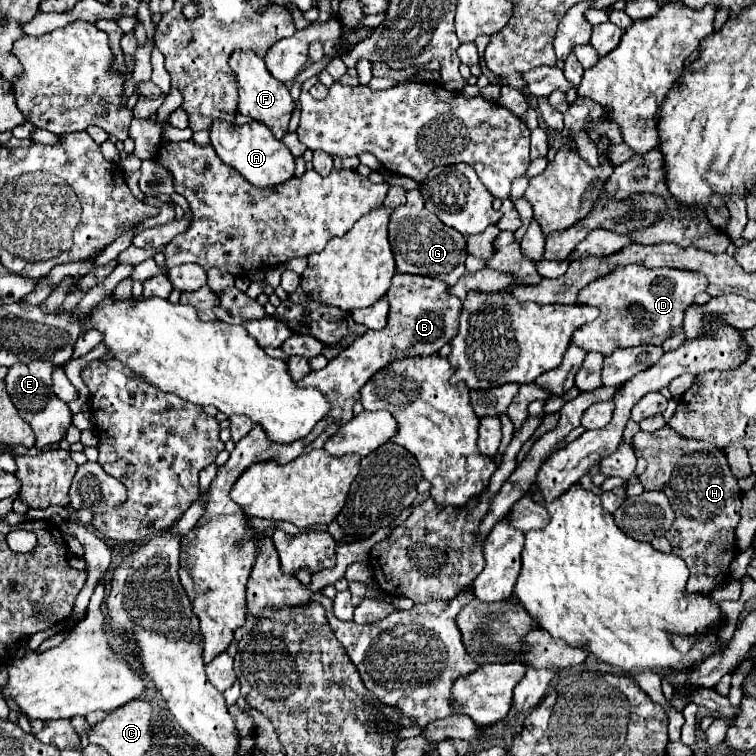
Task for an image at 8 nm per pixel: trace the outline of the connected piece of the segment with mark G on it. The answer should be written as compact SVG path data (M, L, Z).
M408 190L408 202L392 212L388 238L396 258L398 272L432 276L446 282L448 286L452 286L464 274L464 260L468 256L464 236L452 230L450 226L444 226L434 212L428 212L424 208L424 198L418 190Z

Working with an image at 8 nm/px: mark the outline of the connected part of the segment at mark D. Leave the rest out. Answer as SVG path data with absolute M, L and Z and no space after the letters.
M632 264L632 266L624 266L624 268L616 268L616 272L608 272L608 276L602 276L602 278L596 278L592 284L588 284L586 288L582 288L577 296L577 301L581 304L588 306L594 306L600 310L600 316L592 322L592 324L586 324L584 328L578 328L572 336L572 344L576 344L578 348L584 348L586 352L600 352L600 354L612 354L616 348L630 348L630 346L640 346L640 344L654 344L654 346L662 346L662 342L676 334L680 328L682 328L682 322L684 322L684 312L688 306L694 304L694 298L702 292L706 292L708 284L704 280L704 276L700 276L700 272L686 272L682 268L640 268L640 264Z

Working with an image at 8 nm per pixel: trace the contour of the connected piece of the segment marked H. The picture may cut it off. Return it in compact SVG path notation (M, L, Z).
M664 426L660 432L654 434L638 432L632 438L632 446L640 450L644 460L648 462L646 472L640 476L644 490L662 490L668 496L672 510L676 512L676 524L672 524L672 528L666 532L666 538L672 544L672 552L688 564L690 578L686 590L710 594L718 584L722 584L728 578L730 562L736 558L734 528L740 520L740 508L742 508L742 490L738 488L736 476L730 472L724 452L718 448L706 448L704 442L684 440L670 426Z

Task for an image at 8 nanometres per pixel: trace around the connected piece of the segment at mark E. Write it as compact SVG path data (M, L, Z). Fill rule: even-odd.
M34 360L32 364L14 364L8 370L8 376L4 380L12 404L18 408L18 414L32 426L36 434L36 446L40 450L48 444L60 442L66 436L66 430L72 422L72 412L68 404L52 396L52 380L50 380L52 370L54 370L52 364L40 362L40 360Z

